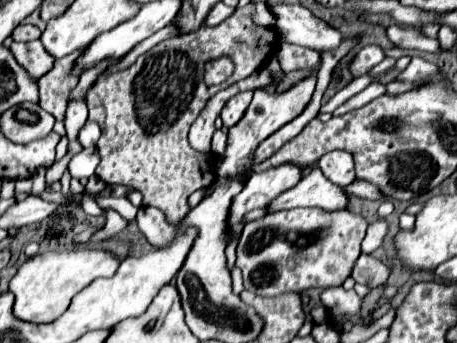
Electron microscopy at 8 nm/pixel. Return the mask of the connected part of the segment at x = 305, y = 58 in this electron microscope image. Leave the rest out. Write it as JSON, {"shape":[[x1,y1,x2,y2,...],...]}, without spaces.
{"shape":[[280,41,274,54,285,73,296,69,318,70,321,65,319,52,284,41]]}

